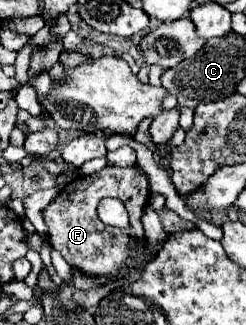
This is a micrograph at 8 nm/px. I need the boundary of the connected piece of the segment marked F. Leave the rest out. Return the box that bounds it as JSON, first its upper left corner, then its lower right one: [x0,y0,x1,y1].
[42,166,150,276]

